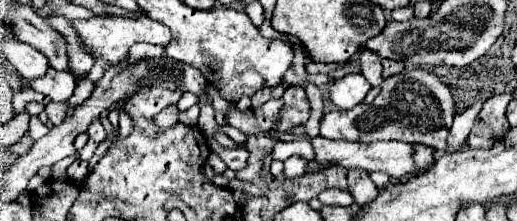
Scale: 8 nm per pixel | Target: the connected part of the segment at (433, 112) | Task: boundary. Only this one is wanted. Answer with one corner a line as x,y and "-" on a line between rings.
409,70
407,74
389,76
381,86
371,88
365,100
343,112
333,110
323,114
319,136
329,140
357,140
357,142
375,142
375,140
401,140
409,144
425,144
439,152
447,146
447,134
455,116
455,100
451,90
427,70

